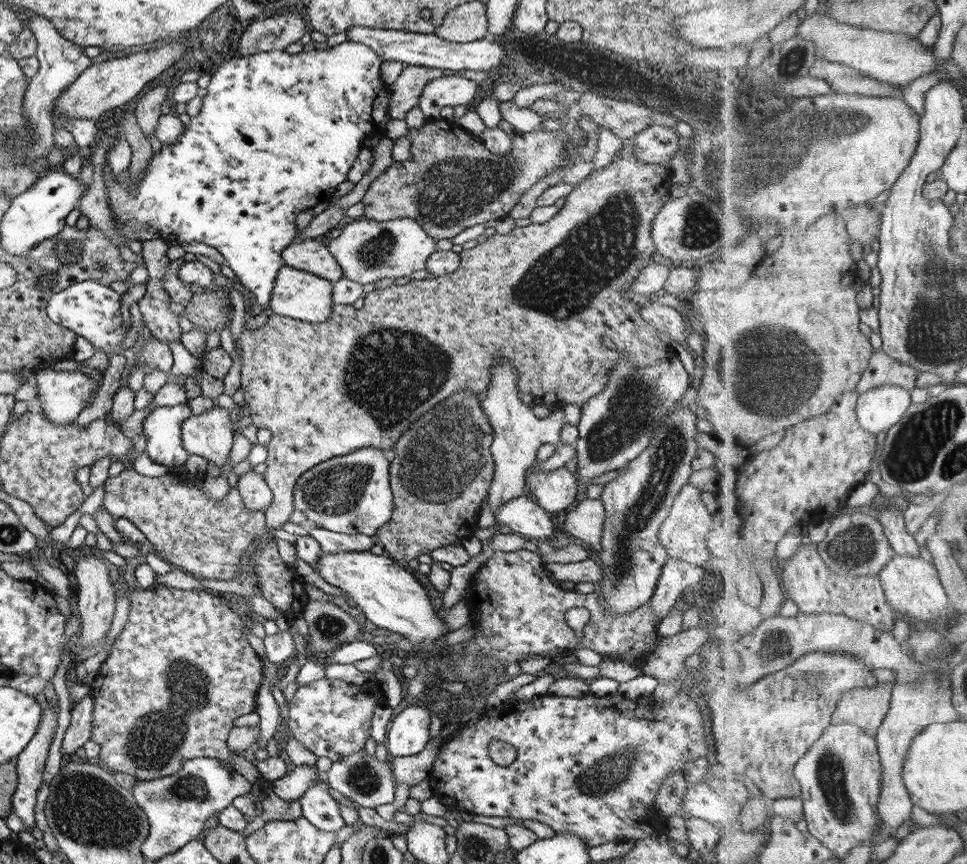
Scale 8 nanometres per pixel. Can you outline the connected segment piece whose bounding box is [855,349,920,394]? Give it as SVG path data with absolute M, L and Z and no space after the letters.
M881 349L876 350L871 357L867 370L858 382L856 390L861 393L883 385L899 385L912 390L917 384L919 371L912 366L899 362L896 358L887 356Z

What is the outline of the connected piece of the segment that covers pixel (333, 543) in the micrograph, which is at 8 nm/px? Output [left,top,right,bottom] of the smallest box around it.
[307,525,374,554]

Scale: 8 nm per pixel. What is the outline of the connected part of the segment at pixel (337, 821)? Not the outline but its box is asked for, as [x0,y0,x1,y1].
[298,781,345,832]

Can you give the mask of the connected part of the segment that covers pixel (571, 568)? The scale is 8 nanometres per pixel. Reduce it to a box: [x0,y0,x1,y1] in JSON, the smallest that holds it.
[544,557,599,584]

